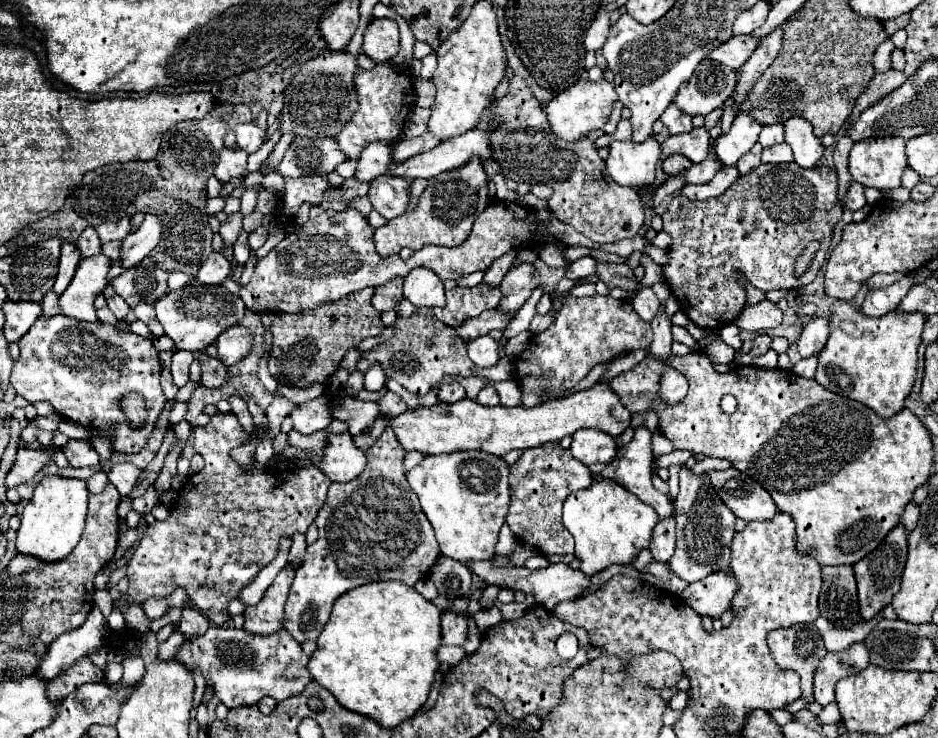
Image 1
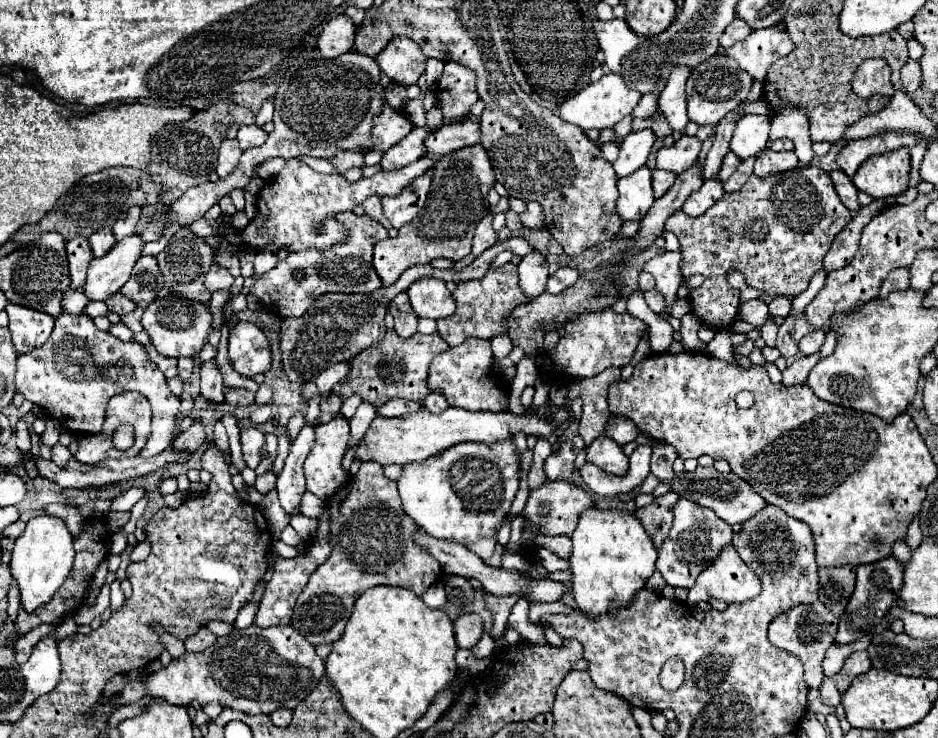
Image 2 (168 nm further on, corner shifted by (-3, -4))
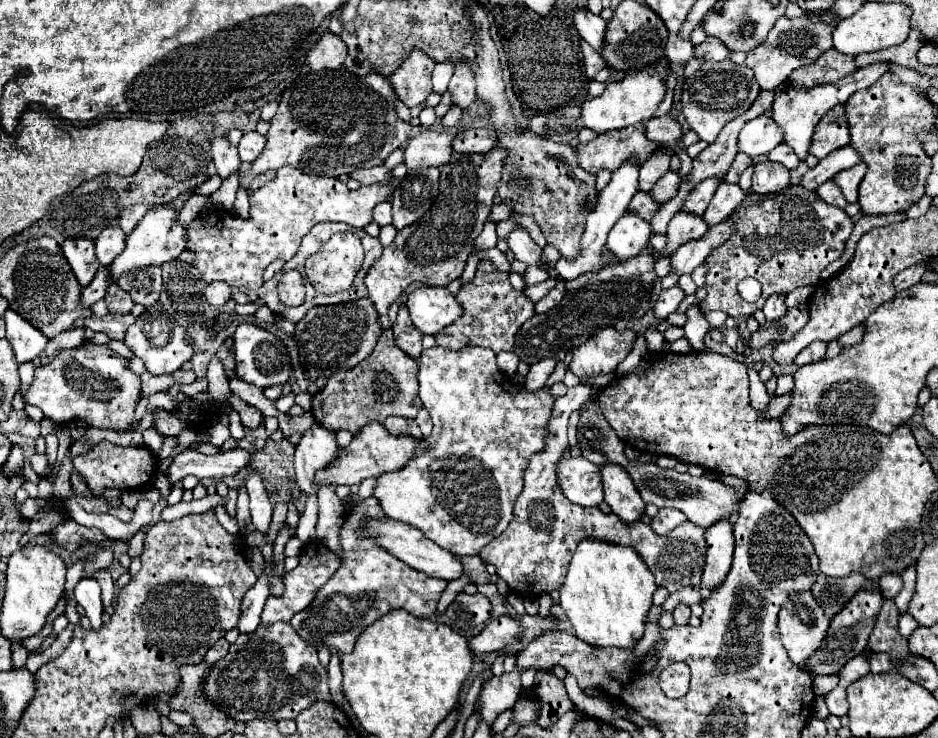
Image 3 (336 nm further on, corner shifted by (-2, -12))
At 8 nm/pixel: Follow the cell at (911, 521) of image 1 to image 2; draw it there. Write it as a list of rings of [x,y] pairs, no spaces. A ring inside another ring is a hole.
[[[899,539],[899,541],[893,545],[893,555],[895,555],[903,565],[909,561],[909,557],[911,557],[911,547],[907,545],[905,539]]]

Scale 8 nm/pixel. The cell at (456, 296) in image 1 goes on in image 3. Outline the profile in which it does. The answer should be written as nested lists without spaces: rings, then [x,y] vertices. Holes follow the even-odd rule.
[[[488,259],[478,263],[474,279],[462,285],[456,299],[462,305],[464,315],[436,335],[436,343],[444,349],[464,349],[468,345],[478,345],[488,347],[494,353],[512,351],[518,329],[534,315],[534,303],[524,295],[524,291],[516,291],[510,285],[506,271],[500,271]]]

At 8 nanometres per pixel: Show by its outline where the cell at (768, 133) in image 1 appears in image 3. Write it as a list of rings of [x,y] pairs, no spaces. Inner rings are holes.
[[[784,143],[778,145],[776,149],[772,149],[772,151],[768,153],[768,159],[784,165],[786,169],[796,169],[798,163],[800,163],[800,159],[794,155],[794,151],[792,151],[788,145],[784,145]]]

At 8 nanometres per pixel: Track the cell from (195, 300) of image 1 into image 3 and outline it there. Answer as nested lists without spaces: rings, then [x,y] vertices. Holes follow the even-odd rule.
[[[144,311],[140,317],[136,317],[136,321],[128,327],[126,337],[124,337],[126,347],[144,361],[148,373],[152,375],[166,375],[166,373],[174,373],[182,367],[182,363],[190,361],[192,357],[192,341],[186,333],[186,329],[182,329],[172,315],[168,313],[148,313]]]

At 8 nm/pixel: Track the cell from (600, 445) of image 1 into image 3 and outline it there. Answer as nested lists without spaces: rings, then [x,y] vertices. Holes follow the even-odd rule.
[[[620,465],[602,467],[604,481],[604,501],[610,505],[612,513],[616,513],[626,525],[636,523],[646,513],[646,503],[636,491],[632,479]]]

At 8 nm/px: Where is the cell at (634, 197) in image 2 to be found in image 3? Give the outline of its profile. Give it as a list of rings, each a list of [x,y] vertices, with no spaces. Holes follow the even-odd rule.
[[[626,213],[612,227],[606,247],[616,257],[616,261],[626,261],[632,259],[634,255],[640,255],[648,239],[650,239],[650,223],[642,221],[632,213]]]

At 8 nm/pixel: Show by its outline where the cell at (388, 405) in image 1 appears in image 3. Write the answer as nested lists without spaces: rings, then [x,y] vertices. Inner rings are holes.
[[[388,417],[384,421],[386,431],[390,431],[390,435],[414,435],[414,437],[422,437],[418,431],[418,423],[414,419],[404,419],[404,417]]]

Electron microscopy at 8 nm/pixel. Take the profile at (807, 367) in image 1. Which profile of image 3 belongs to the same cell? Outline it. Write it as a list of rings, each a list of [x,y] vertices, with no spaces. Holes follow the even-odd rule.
[[[856,325],[852,331],[844,333],[844,335],[842,335],[838,341],[842,343],[842,347],[848,347],[848,345],[858,343],[862,337],[864,337],[864,325]]]

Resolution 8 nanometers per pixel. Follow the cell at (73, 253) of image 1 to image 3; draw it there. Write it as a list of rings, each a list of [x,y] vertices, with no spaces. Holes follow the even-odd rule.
[[[66,239],[62,243],[62,251],[64,251],[76,279],[80,281],[80,285],[82,287],[90,285],[96,271],[100,269],[100,263],[98,263],[96,253],[94,253],[94,241],[90,241],[90,239]]]

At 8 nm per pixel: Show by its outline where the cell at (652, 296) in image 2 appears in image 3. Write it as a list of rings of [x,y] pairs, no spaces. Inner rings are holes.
[[[676,285],[676,287],[672,287],[672,289],[666,289],[666,291],[662,291],[660,293],[660,297],[658,297],[658,303],[656,303],[656,307],[654,307],[654,313],[656,313],[656,317],[660,317],[660,319],[666,319],[670,313],[674,313],[676,309],[678,309],[678,305],[682,303],[682,299],[686,297],[686,293]]]

